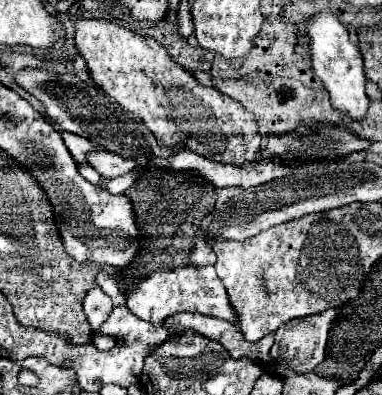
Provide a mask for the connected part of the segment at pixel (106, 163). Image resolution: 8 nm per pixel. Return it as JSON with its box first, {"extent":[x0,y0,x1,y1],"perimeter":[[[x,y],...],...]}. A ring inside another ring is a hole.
{"extent":[90,149,140,179],"perimeter":[[[98,149],[98,155],[94,155],[94,163],[90,163],[100,175],[108,177],[108,179],[114,179],[114,177],[120,177],[120,175],[126,175],[126,173],[134,173],[140,165],[132,159],[122,159],[120,155],[114,155],[114,153],[108,153],[104,149]]]}

